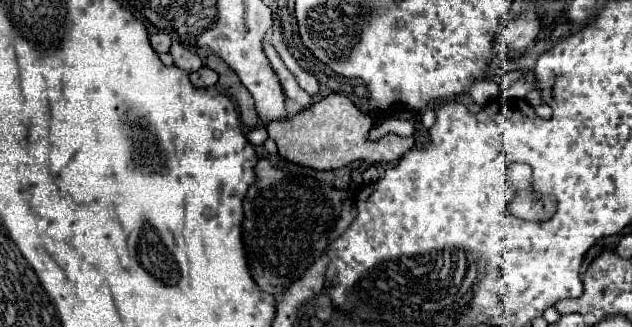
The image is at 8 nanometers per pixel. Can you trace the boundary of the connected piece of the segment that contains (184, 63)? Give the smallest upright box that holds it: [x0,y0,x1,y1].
[171,42,203,72]

